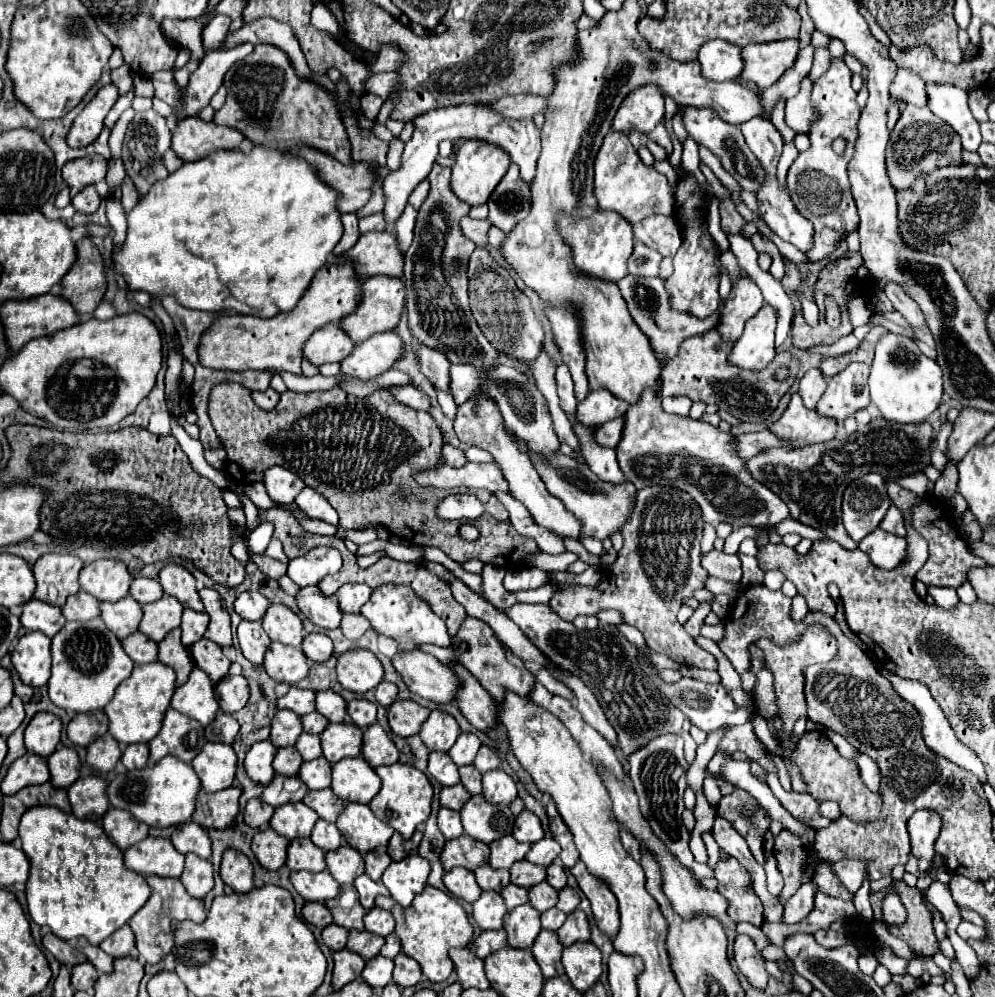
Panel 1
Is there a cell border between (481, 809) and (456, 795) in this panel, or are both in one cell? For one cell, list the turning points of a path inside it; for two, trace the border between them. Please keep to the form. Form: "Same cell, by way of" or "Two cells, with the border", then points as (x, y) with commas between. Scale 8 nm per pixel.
Two cells, with the border (460, 811), (461, 808), (463, 808), (463, 806), (471, 799), (472, 795)

